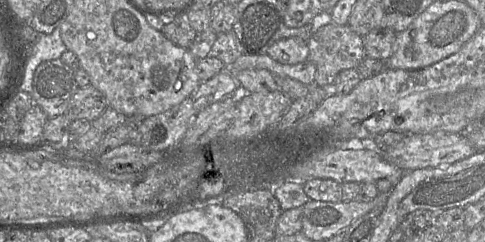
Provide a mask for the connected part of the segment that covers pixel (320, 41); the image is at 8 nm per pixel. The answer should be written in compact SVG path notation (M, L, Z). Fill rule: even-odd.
M328 23L321 26L307 41L309 58L316 66L315 85L332 89L336 76L343 70L357 68L367 57L363 37L347 25Z

